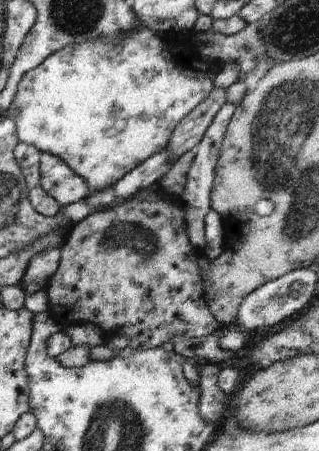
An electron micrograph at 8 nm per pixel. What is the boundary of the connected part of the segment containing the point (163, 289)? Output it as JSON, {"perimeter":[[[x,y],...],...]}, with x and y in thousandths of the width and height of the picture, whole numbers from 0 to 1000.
{"perimeter":[[[517,432],[514,446],[498,446],[498,441],[480,441],[480,446],[445,443],[436,437],[401,439],[395,448],[364,455],[348,468],[282,472],[266,486],[219,503],[216,523],[191,545],[191,574],[179,599],[157,614],[141,639],[150,661],[160,663],[160,672],[172,681],[191,681],[197,696],[210,694],[216,716],[241,716],[241,707],[254,698],[254,716],[298,718],[345,747],[398,747],[408,776],[433,772],[486,774],[524,758],[542,765],[542,747],[592,747],[592,752],[605,752],[605,747],[649,747],[668,738],[683,738],[693,727],[674,701],[661,694],[633,643],[630,601],[618,592],[624,554],[599,543],[583,508],[580,481],[571,477],[555,441],[527,441]]]}

